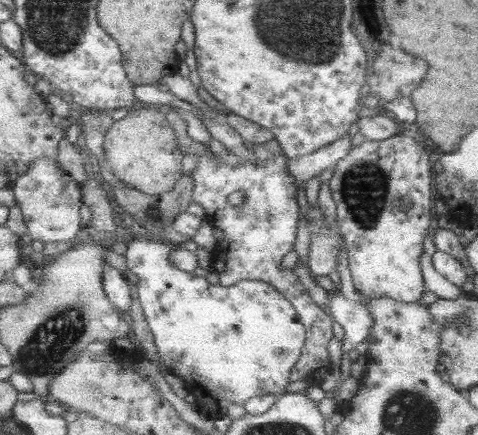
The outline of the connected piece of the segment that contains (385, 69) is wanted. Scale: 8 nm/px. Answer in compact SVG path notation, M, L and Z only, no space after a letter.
M384 46L382 54L371 64L368 74L369 92L362 98L362 101L370 109L378 108L378 114L383 113L387 103L390 101L400 97L412 96L412 92L420 86L420 82L424 80L424 76L430 70L430 66L428 66L426 60L414 58L414 56L410 56L404 50L398 50L394 46Z

